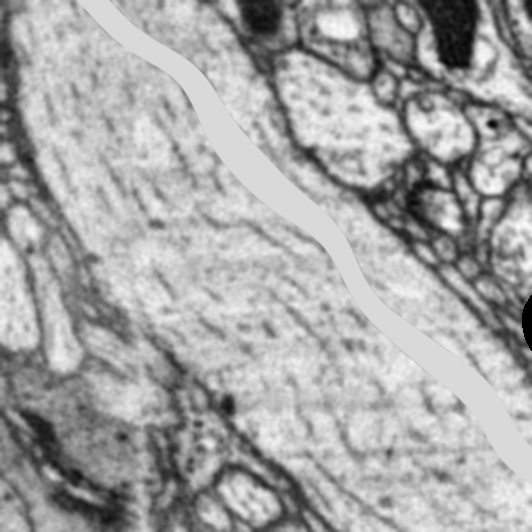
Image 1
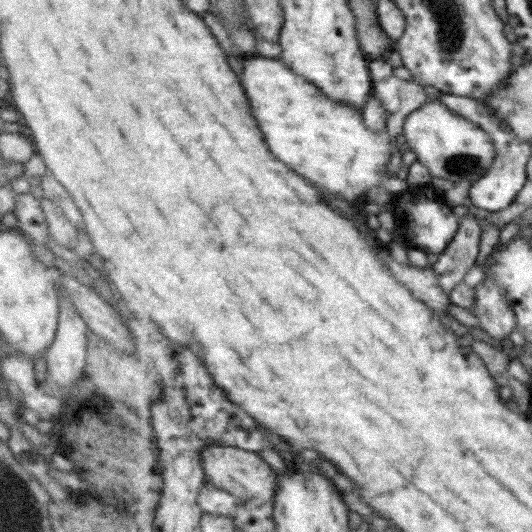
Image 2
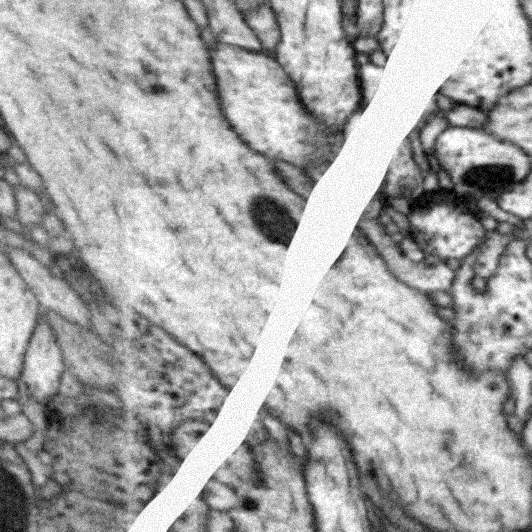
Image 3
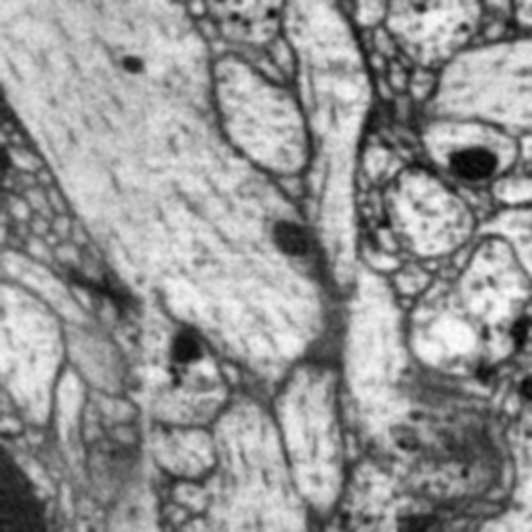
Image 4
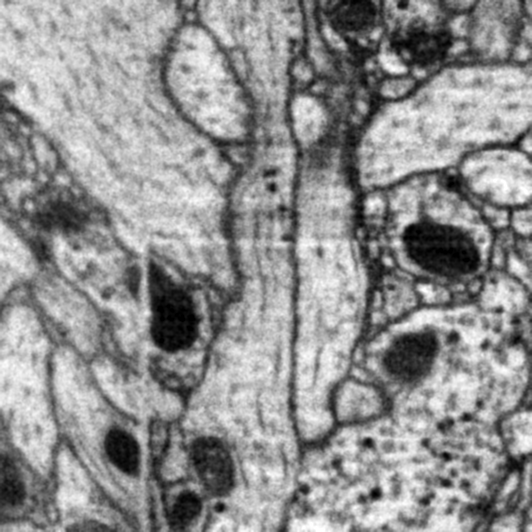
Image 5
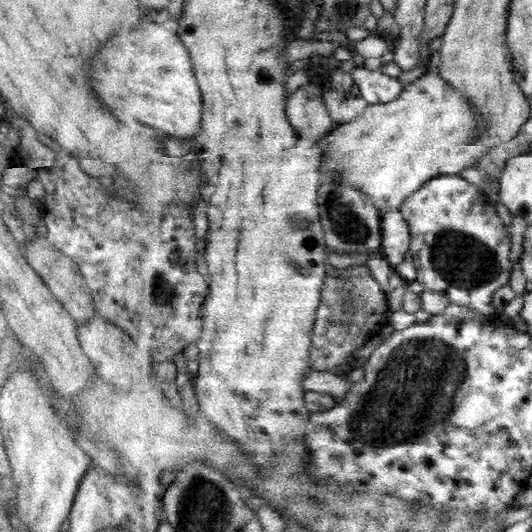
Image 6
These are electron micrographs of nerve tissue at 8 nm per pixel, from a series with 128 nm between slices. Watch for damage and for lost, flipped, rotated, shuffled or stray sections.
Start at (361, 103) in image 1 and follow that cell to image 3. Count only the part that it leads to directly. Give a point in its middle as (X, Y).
(267, 112)

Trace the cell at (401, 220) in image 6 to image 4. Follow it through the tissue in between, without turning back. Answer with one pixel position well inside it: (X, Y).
(383, 164)

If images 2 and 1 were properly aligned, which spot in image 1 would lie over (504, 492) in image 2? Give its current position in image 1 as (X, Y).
(494, 498)

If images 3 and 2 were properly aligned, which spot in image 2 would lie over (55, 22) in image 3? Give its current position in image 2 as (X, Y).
(80, 29)

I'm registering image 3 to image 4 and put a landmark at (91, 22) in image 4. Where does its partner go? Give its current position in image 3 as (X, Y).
(64, 2)

